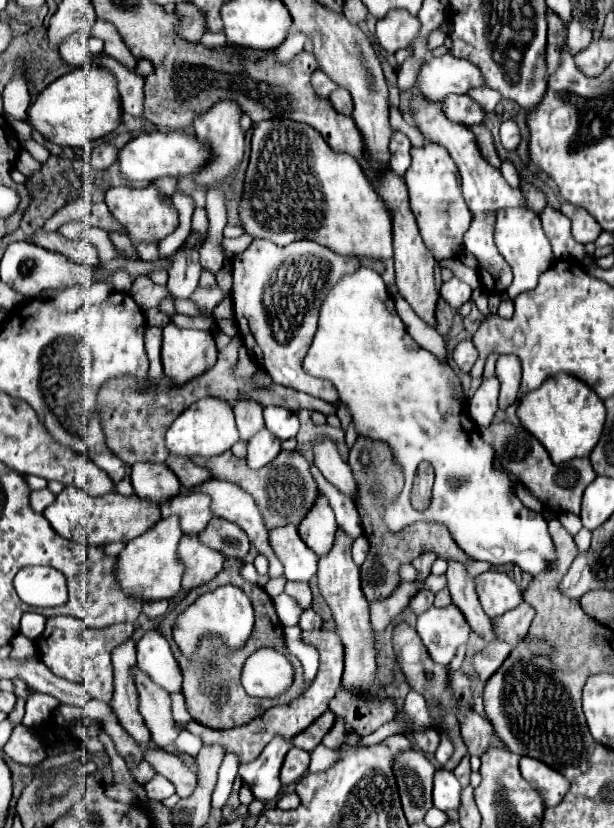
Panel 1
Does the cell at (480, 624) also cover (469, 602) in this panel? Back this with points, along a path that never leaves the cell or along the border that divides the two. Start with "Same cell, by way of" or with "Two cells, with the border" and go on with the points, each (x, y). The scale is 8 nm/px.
Same cell, by way of (471, 614)

